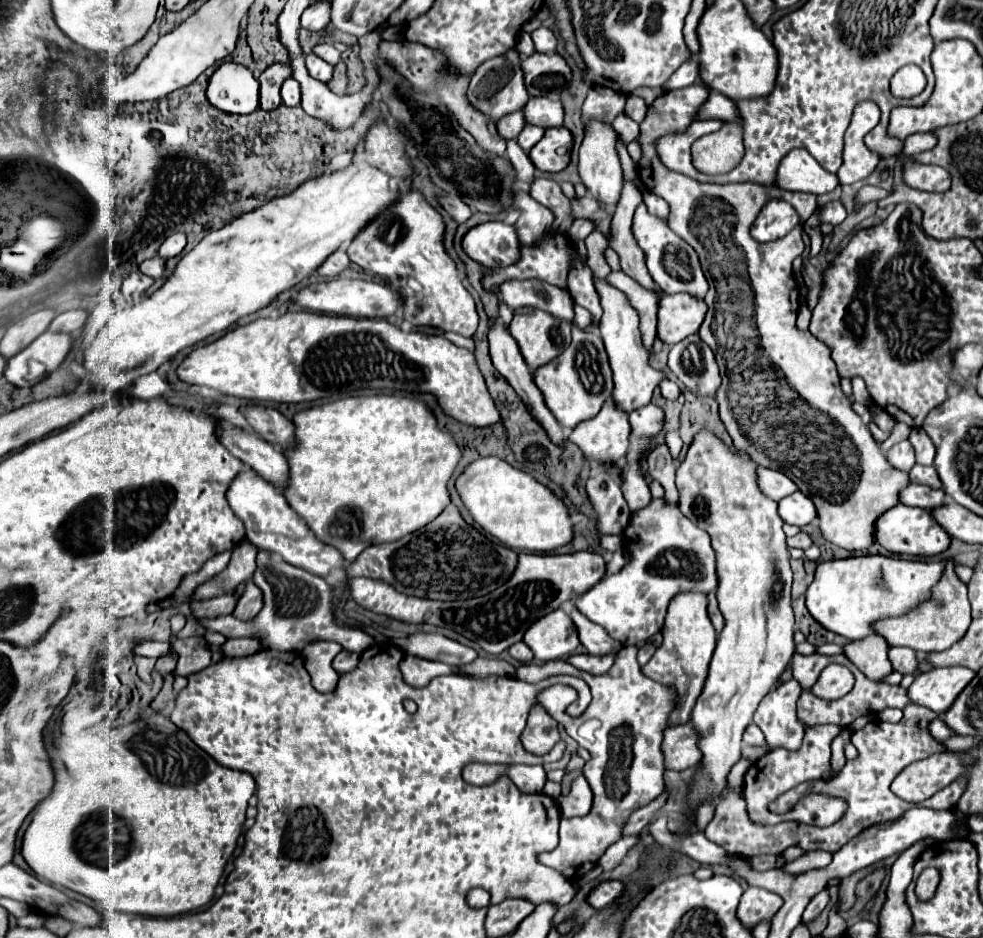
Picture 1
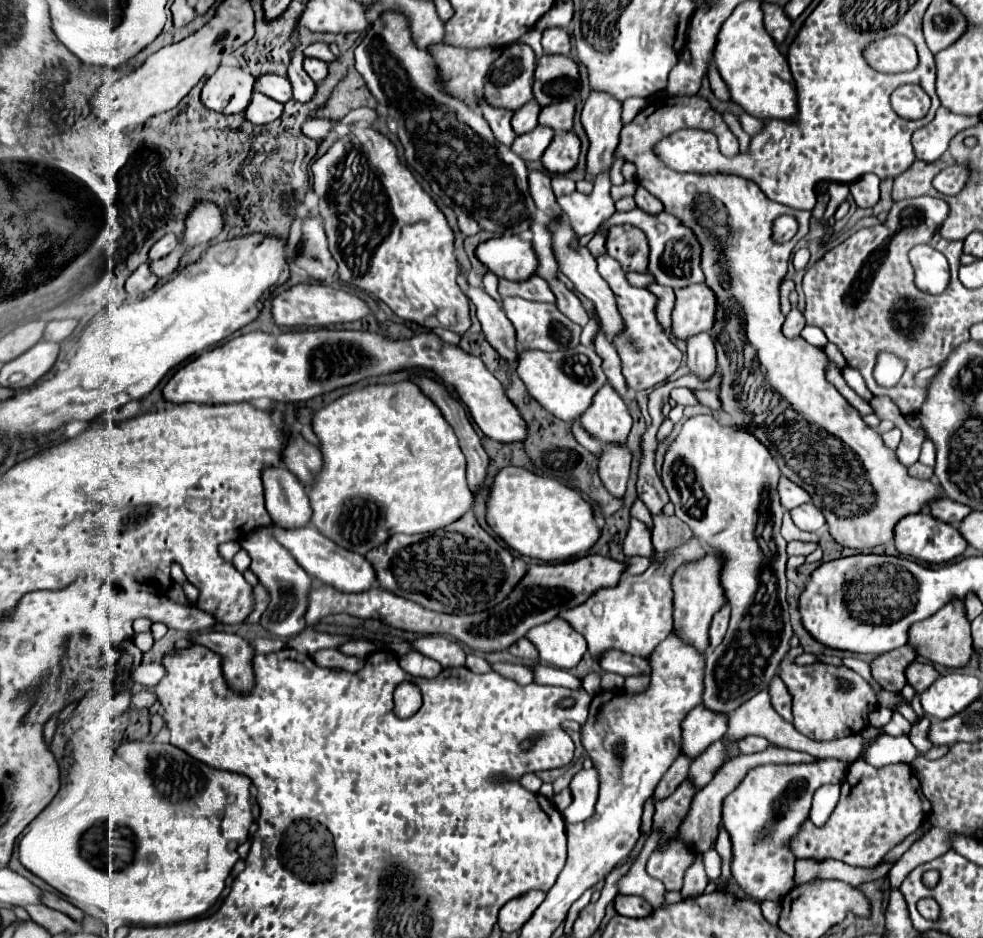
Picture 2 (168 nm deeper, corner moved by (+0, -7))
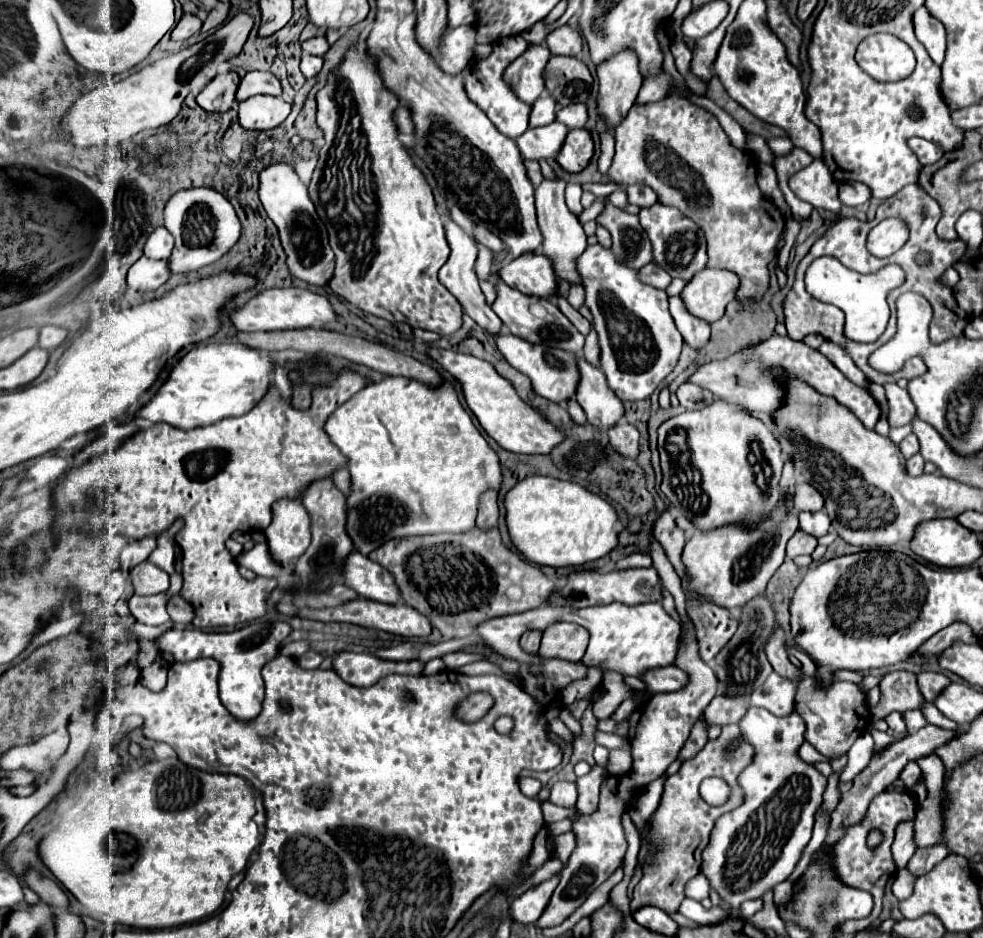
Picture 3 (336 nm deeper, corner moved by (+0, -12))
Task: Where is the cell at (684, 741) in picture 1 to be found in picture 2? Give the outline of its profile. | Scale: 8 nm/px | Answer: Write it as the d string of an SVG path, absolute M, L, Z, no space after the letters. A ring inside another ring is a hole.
M705 706L693 708L681 724L681 754L697 760L727 730L727 716L715 714Z

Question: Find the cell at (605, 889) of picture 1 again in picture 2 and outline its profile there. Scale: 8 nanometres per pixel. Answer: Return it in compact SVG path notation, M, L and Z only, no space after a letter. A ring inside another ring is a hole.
M617 894L613 900L613 906L615 906L617 914L631 916L631 918L643 918L643 916L651 914L651 910L653 910L653 906L645 898L625 896L625 894Z

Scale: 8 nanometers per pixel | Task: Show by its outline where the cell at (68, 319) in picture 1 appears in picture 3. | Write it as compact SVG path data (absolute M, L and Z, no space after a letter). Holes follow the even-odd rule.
M47 325L47 327L41 327L39 331L39 347L41 349L47 349L47 351L53 351L55 347L59 347L67 337L67 331L61 329L61 327L53 327L53 325Z

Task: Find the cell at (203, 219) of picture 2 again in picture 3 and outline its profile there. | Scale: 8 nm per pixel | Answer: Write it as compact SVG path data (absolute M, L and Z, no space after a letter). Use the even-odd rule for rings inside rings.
M211 187L181 189L165 203L165 227L175 237L171 273L187 273L219 261L241 237L241 221L229 199Z

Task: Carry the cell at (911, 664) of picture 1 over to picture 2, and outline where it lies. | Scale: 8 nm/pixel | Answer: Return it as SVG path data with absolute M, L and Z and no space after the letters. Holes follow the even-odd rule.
M911 662L911 666L907 666L907 682L915 688L915 692L923 692L927 690L935 680L939 678L937 670L931 664L923 664L923 662Z

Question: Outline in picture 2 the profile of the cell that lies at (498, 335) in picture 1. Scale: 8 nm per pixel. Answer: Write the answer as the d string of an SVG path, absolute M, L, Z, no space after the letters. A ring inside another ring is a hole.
M469 286L467 296L477 308L477 318L483 326L483 334L487 342L499 352L503 360L515 364L519 358L515 328L511 326L511 322L507 322L501 304L495 302L491 296L487 296L483 288L475 288L475 286Z

